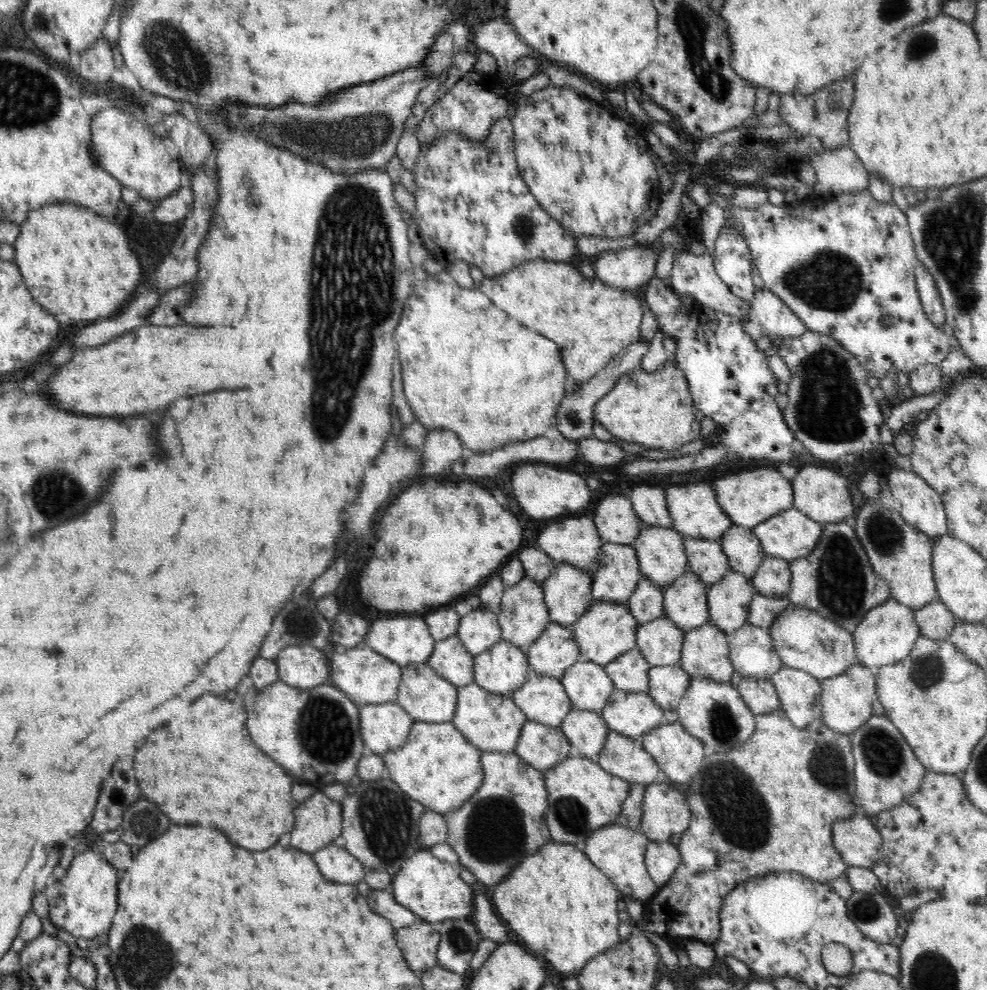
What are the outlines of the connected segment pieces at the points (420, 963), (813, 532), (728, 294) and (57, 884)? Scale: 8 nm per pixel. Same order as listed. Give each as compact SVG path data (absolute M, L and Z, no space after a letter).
M417 922L408 928L396 930L396 940L400 944L404 958L416 974L439 965L437 948L441 936L436 925L427 922Z
M793 506L768 518L768 520L764 520L764 522L760 522L752 531L759 538L766 555L793 561L804 558L812 552L821 537L822 529L823 524L808 518Z
M682 250L681 253L674 254L673 266L667 283L674 293L693 298L701 308L745 320L754 318L751 304L748 303L748 300L742 300L739 296L736 296L718 276L713 264L713 255L709 255L707 252L696 255L691 251Z
M84 851L76 854L71 864L61 878L54 878L52 874L46 880L46 888L42 890L49 903L49 918L54 926L68 932L75 938L96 939L98 934L108 932L112 927L113 918L118 908L118 883L120 873L101 854L95 851Z

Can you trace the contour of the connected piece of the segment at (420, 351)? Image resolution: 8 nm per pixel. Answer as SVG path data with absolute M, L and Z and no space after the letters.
M432 275L421 286L413 284L410 298L408 298L408 302L406 302L403 308L402 316L400 316L400 322L398 322L398 326L395 328L393 338L395 338L396 344L398 344L398 357L401 362L405 398L417 421L423 424L429 431L443 428L444 430L456 432L463 444L464 450L482 454L488 453L490 450L502 449L504 444L546 436L554 429L555 416L569 383L566 367L562 362L562 356L560 356L560 347L556 346L554 342L546 340L544 336L538 336L532 330L528 332L528 328L524 328L522 324L512 319L502 309L496 307L479 289L463 288L450 279L442 278L438 280L434 279Z

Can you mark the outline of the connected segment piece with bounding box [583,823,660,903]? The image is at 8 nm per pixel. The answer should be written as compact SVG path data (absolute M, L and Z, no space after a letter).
M618 823L596 829L585 840L584 854L614 883L620 895L632 896L634 901L646 902L660 887L653 881L645 865L645 854L650 840L640 829Z

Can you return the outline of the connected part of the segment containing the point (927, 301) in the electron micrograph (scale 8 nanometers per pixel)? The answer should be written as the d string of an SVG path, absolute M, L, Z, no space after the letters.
M924 265L916 267L914 276L916 277L916 289L918 289L918 295L920 295L925 314L936 327L941 328L947 317L934 277Z

